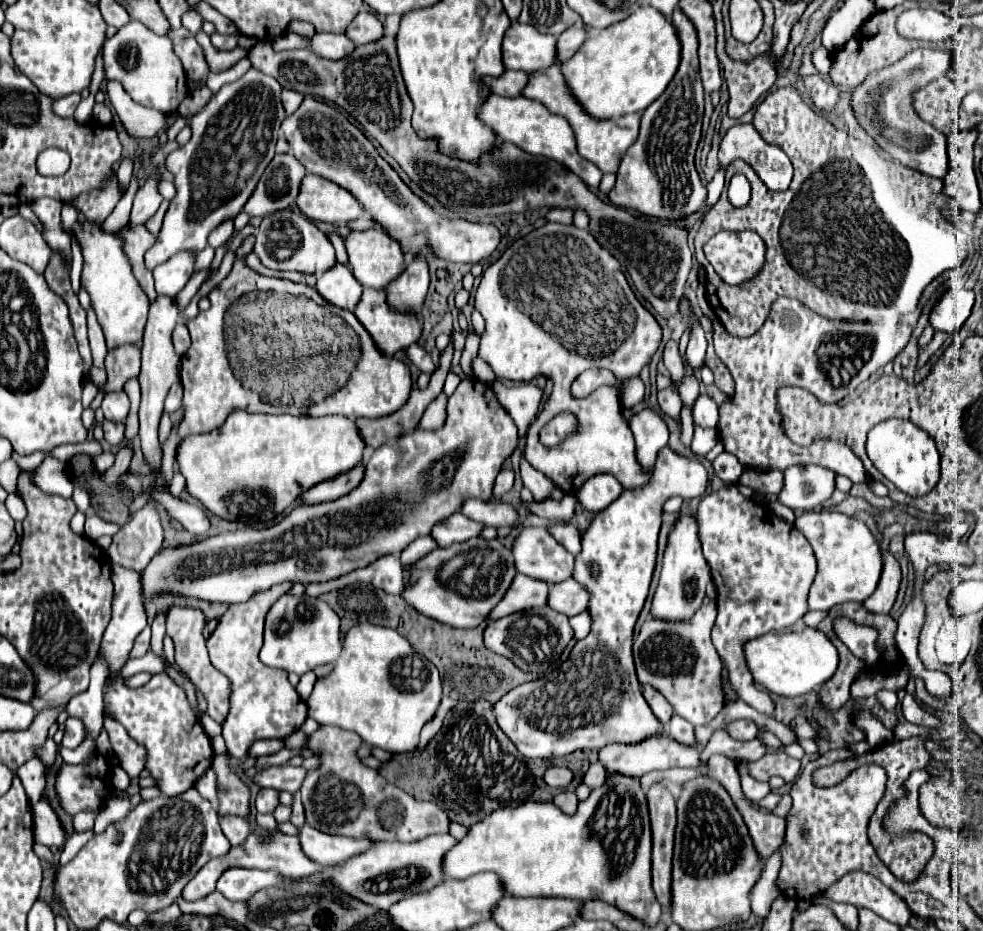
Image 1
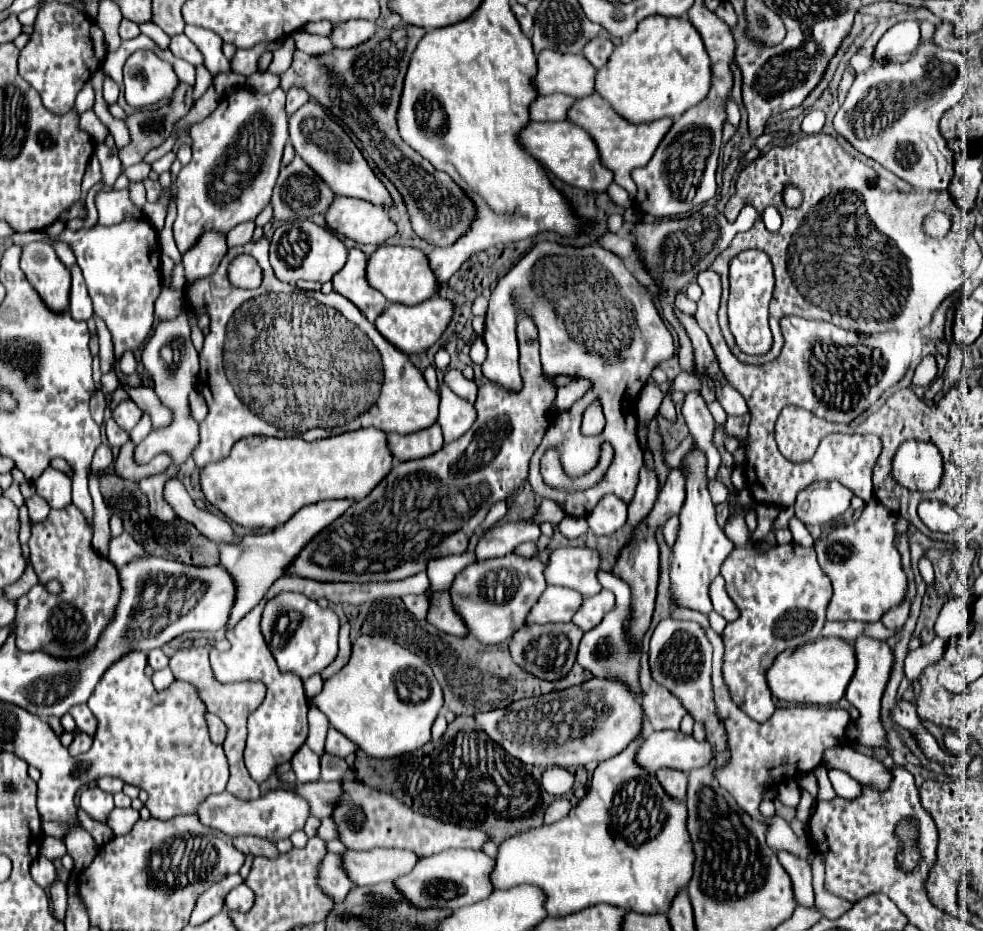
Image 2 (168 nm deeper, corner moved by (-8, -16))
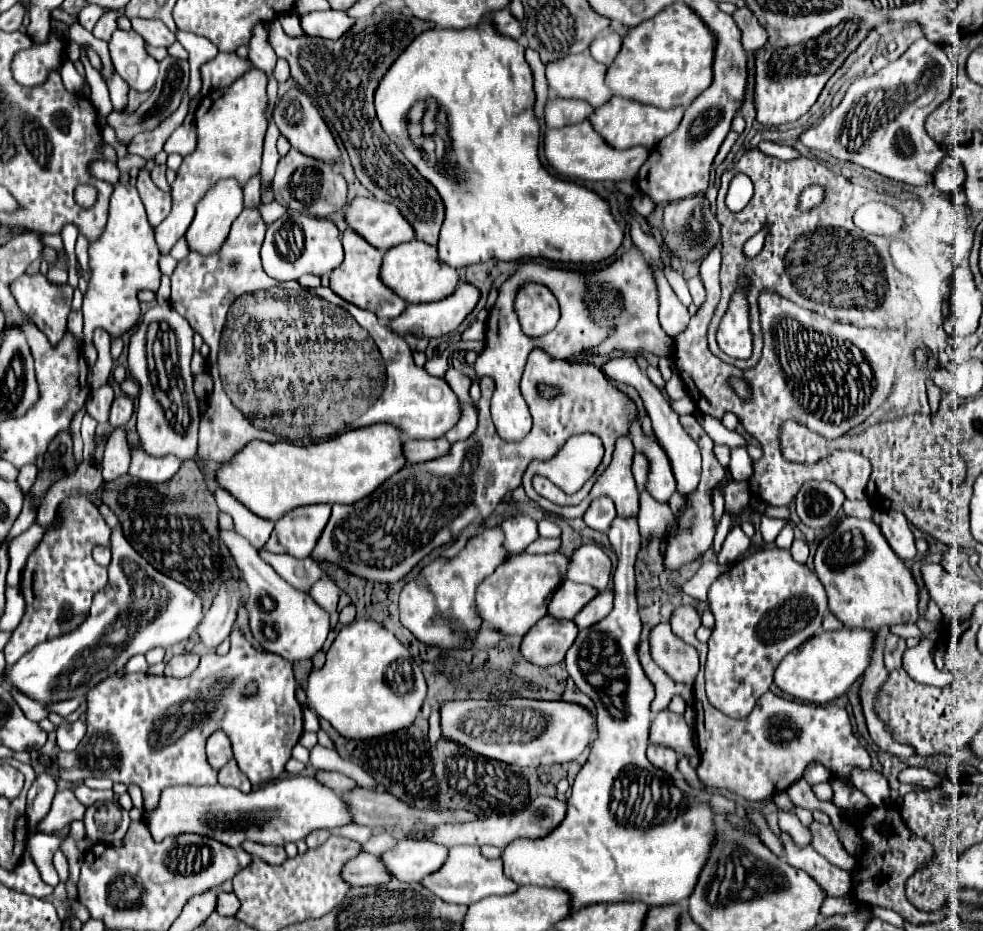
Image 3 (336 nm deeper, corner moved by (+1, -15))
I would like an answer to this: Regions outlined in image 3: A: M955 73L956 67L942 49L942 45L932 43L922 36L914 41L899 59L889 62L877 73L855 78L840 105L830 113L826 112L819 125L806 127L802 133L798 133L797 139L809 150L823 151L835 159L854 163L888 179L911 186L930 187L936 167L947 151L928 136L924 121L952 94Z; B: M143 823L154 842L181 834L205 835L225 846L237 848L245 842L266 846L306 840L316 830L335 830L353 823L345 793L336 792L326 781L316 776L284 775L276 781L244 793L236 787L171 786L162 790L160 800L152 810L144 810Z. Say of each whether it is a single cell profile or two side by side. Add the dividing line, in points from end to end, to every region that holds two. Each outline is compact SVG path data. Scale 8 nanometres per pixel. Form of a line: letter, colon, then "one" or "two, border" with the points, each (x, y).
A: one
B: one

